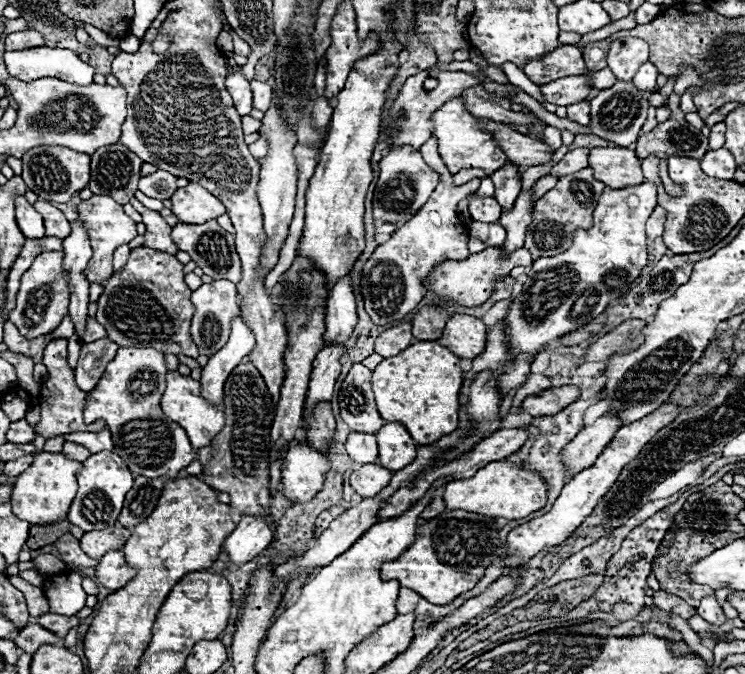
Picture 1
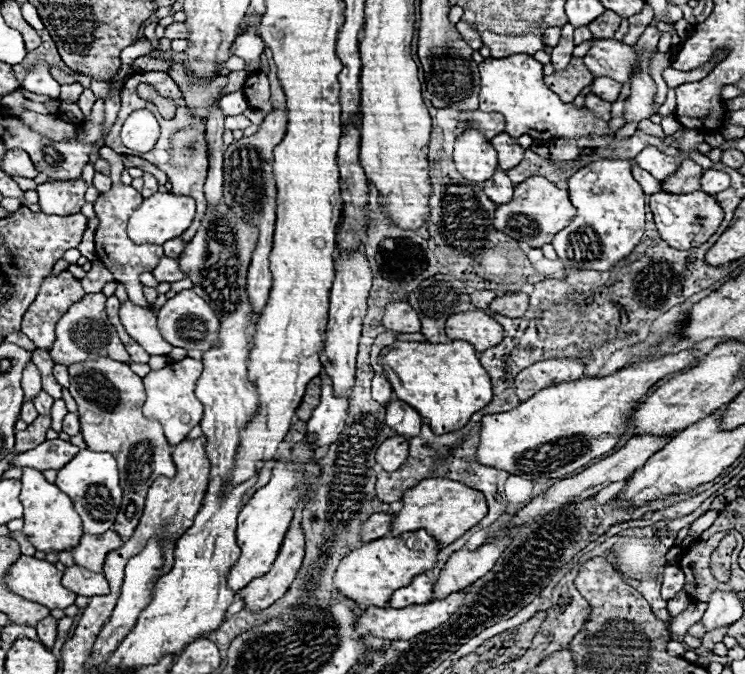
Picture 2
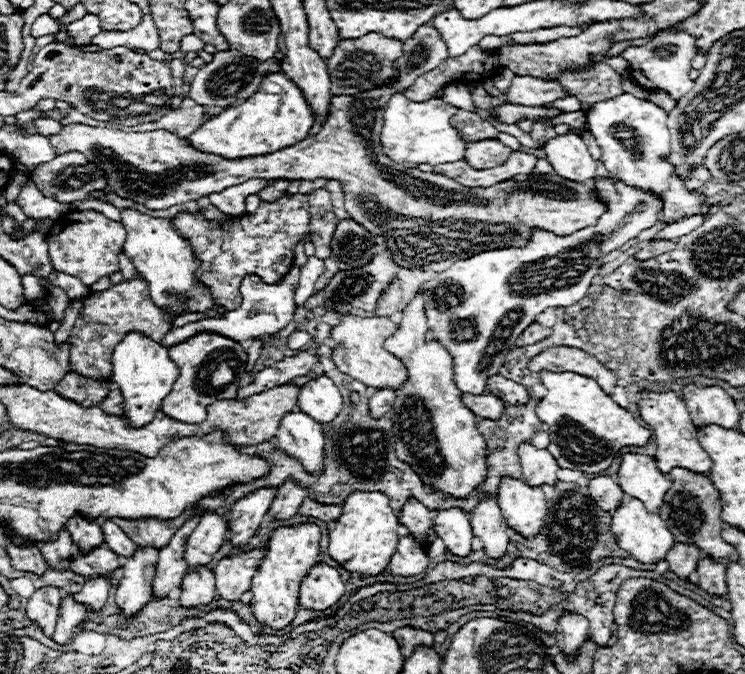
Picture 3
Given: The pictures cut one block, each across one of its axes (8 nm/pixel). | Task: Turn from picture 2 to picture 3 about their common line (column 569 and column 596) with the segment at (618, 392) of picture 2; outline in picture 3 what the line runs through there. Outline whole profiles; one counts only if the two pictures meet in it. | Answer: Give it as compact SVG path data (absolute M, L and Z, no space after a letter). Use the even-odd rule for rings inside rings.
M540 372L540 380L548 394L538 402L538 416L548 426L550 454L560 468L598 474L610 468L616 454L626 446L644 446L650 440L650 430L642 428L634 416L620 408L596 380L574 372Z

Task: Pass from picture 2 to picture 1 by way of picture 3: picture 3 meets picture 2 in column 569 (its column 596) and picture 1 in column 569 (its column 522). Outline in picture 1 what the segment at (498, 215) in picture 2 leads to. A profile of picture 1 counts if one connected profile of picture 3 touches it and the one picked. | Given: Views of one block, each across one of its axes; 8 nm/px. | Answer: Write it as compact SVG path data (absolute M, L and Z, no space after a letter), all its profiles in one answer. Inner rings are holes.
M588 166L574 174L560 178L558 184L550 192L538 198L536 208L534 208L534 220L528 226L526 244L524 244L532 252L532 256L534 258L554 256L570 248L574 230L592 226L592 212L594 212L594 206L598 204L602 190L604 190L604 184L594 178L594 170Z

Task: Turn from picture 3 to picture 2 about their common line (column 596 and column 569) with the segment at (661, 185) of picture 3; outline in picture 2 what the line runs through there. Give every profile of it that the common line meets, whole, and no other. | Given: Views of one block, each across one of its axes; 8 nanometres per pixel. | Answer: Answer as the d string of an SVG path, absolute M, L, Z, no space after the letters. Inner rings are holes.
M512 54L506 58L486 58L482 64L478 64L478 72L480 72L480 110L482 112L500 112L504 114L506 120L506 128L504 132L518 138L522 134L528 134L536 140L552 140L554 136L566 142L572 142L580 148L580 156L578 158L586 158L586 156L600 156L600 158L614 158L614 160L630 160L634 158L642 148L646 146L658 146L658 144L668 144L666 138L656 138L650 134L642 134L642 130L636 130L634 136L620 140L618 144L616 140L616 132L612 132L608 128L606 120L600 120L598 116L594 116L586 106L576 108L574 104L564 104L552 90L548 90L548 86L544 84L544 66L534 60L534 56L528 54Z

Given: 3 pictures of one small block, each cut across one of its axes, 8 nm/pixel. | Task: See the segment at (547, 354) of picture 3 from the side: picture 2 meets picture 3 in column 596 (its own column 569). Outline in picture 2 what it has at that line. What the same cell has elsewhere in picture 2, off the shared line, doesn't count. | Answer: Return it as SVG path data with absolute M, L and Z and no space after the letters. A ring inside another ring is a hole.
M556 358L556 360L544 360L536 362L534 366L518 372L514 376L514 388L520 402L534 396L538 390L546 386L554 386L558 382L574 382L574 378L584 376L584 364L582 360L568 360L568 358Z

